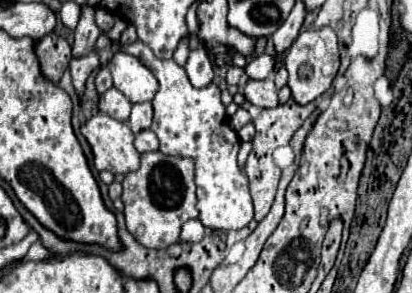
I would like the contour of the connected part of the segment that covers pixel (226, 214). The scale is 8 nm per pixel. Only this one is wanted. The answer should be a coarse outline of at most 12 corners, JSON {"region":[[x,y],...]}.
{"region":[[121,45],[159,81],[151,131],[195,161],[199,219],[253,219],[241,141],[215,83],[193,87],[173,59]]}

